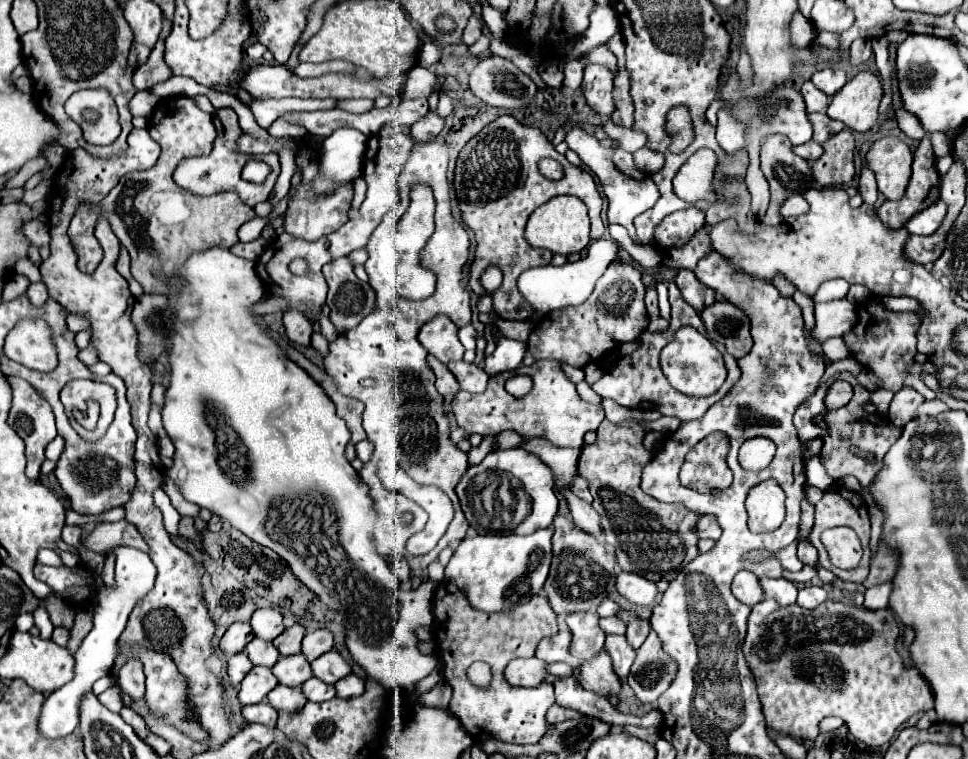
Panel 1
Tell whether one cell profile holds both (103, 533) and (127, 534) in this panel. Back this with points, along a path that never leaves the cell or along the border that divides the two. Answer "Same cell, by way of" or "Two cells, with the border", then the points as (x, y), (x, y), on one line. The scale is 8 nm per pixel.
Same cell, by way of (122, 542), (126, 536)

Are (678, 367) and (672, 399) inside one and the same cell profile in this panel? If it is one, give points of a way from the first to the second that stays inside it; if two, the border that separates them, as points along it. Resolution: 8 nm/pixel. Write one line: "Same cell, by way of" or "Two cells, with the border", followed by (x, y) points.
Two cells, with the border (671, 333), (671, 338), (667, 341), (660, 356), (662, 370), (670, 384), (676, 390), (690, 396), (709, 398), (714, 394)

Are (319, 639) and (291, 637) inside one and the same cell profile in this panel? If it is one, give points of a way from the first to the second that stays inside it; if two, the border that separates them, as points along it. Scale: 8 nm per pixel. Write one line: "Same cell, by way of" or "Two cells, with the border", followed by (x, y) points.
Two cells, with the border (301, 653), (301, 643), (304, 639), (305, 631), (307, 629)

